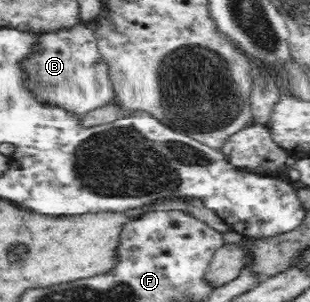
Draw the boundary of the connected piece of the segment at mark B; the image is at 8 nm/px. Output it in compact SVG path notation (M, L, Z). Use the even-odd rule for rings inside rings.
M90 24L71 29L39 34L39 50L23 60L31 91L41 105L60 106L77 118L96 108L115 103L116 96L109 80L108 64L100 53L97 37Z

